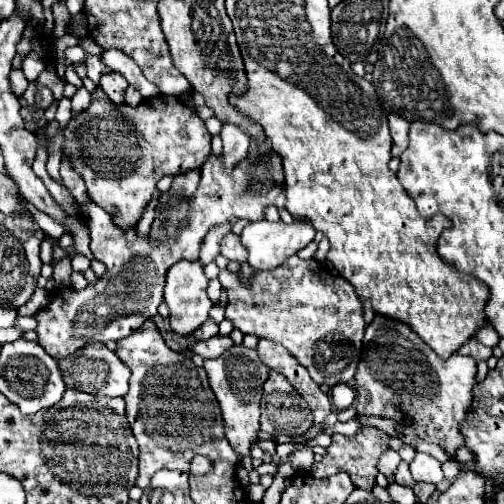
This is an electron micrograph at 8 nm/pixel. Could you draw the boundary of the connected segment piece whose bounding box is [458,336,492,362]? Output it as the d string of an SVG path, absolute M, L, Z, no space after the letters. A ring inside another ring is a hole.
M472 336L472 338L468 338L468 340L458 348L458 354L460 354L460 356L470 356L470 358L474 358L474 360L478 362L478 360L488 360L488 358L492 356L492 348L480 344L478 338Z

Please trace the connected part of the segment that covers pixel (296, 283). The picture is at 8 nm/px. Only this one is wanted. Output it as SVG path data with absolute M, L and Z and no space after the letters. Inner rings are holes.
M292 256L286 264L278 266L272 272L256 270L250 278L250 284L242 282L240 272L230 270L220 270L218 280L228 294L226 318L234 324L234 328L244 334L256 334L258 338L270 338L286 346L318 384L328 384L332 388L340 382L350 382L354 378L362 354L366 322L360 298L356 296L352 284L346 282L342 276L334 276L326 266L316 260L300 260L298 256Z

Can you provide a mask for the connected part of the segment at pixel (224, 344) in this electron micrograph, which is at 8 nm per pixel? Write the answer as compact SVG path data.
M214 336L210 340L202 340L202 342L196 342L192 346L192 352L194 354L200 354L202 358L218 358L226 348L230 348L234 342L230 336Z

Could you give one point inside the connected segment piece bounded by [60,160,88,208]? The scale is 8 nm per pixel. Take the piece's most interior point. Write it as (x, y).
(69, 179)

